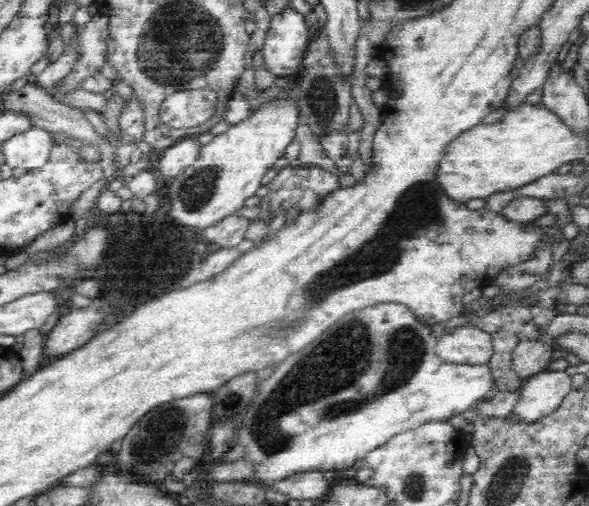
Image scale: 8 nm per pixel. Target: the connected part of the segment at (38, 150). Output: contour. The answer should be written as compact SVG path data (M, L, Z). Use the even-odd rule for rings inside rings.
M29 127L3 145L6 164L28 171L46 164L53 150L48 132L37 127Z

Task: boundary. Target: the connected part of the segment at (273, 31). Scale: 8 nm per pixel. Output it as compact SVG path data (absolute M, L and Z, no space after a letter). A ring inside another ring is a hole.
M293 8L274 14L261 50L264 69L278 77L296 74L310 42L308 27L305 17Z

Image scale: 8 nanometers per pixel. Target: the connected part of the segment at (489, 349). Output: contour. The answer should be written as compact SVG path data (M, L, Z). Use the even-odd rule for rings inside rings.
M463 324L436 339L435 353L445 363L483 363L493 353L493 338L476 324Z

